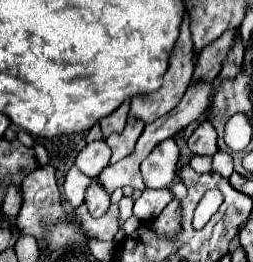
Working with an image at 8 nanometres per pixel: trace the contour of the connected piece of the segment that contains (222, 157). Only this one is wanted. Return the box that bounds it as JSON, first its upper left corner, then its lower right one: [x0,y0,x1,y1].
[212,151,232,177]

